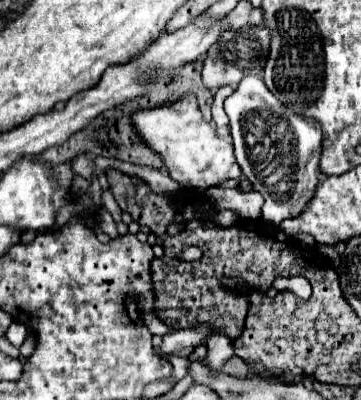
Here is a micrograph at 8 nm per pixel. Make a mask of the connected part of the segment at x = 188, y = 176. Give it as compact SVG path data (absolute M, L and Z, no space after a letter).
M187 96L173 106L137 112L133 120L141 138L147 140L147 144L163 156L169 176L179 184L203 192L223 180L241 178L243 172L235 160L233 144L219 138L215 128L201 118L199 106L193 96Z

